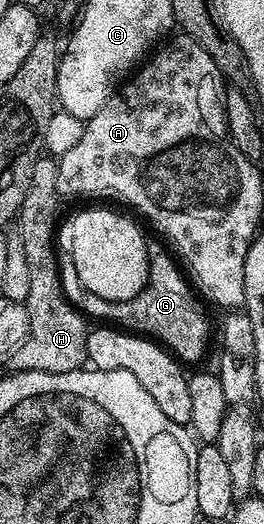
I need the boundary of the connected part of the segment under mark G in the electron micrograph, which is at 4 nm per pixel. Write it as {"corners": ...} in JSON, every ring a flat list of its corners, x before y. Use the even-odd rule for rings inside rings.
{"corners":[[147,241,146,255,150,258,148,280,145,288,132,300,109,302,96,296,96,292,88,292,88,288,80,284,80,276,76,276,76,264,72,264,72,256,65,252,58,255,58,279,62,281,67,300,74,305,75,310,81,310,87,319,102,318,98,320,106,324,121,324,131,331,149,336,177,355,183,363,189,364,205,352,206,341,210,338,210,322,202,311,203,303,195,287,188,281,183,267,173,257,170,259,166,255,167,247,161,241,158,242]]}

